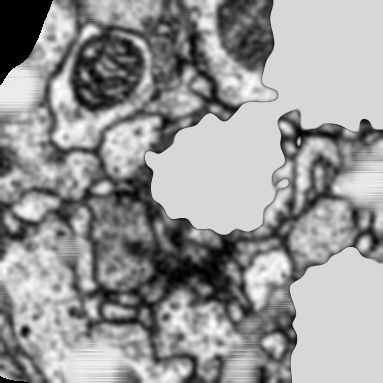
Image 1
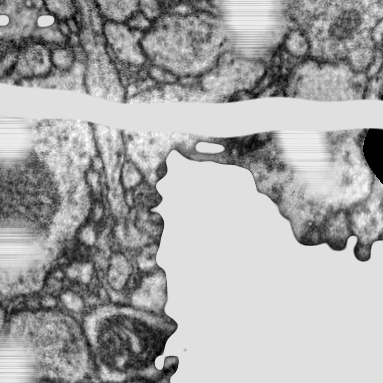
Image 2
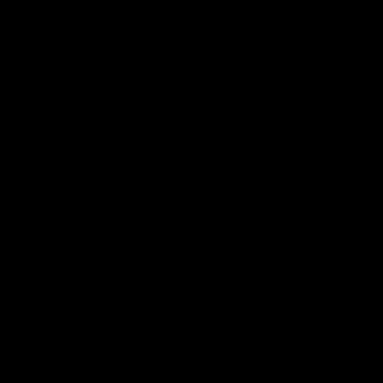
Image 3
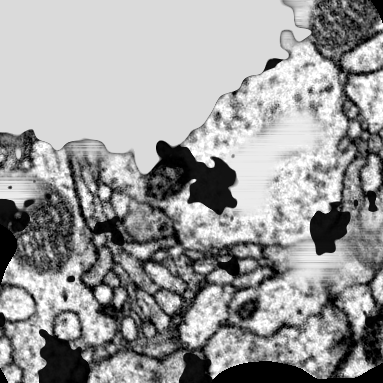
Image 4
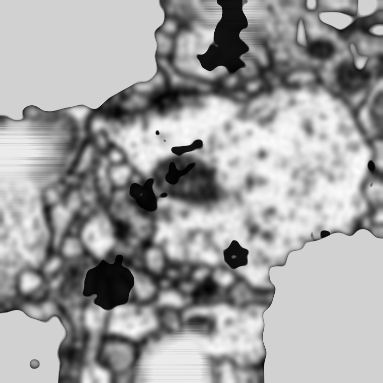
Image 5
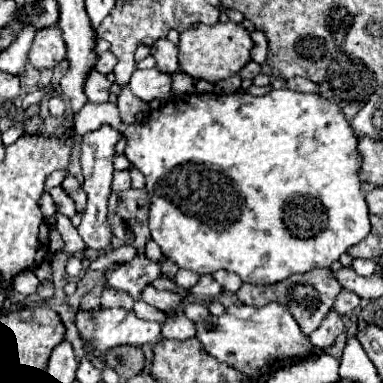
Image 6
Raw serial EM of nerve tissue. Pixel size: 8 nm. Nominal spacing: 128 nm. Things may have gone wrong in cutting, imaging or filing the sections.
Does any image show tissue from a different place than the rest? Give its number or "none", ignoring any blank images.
none

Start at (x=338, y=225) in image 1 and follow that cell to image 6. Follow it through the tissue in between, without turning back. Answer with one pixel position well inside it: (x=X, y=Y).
(x=213, y=53)

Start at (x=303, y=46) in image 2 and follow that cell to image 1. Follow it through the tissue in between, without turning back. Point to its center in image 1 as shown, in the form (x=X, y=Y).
(x=275, y=343)

